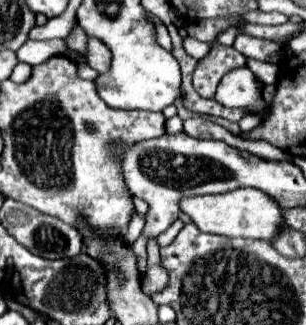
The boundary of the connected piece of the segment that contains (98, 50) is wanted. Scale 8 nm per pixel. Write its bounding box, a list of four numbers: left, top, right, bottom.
[85,38,111,74]

